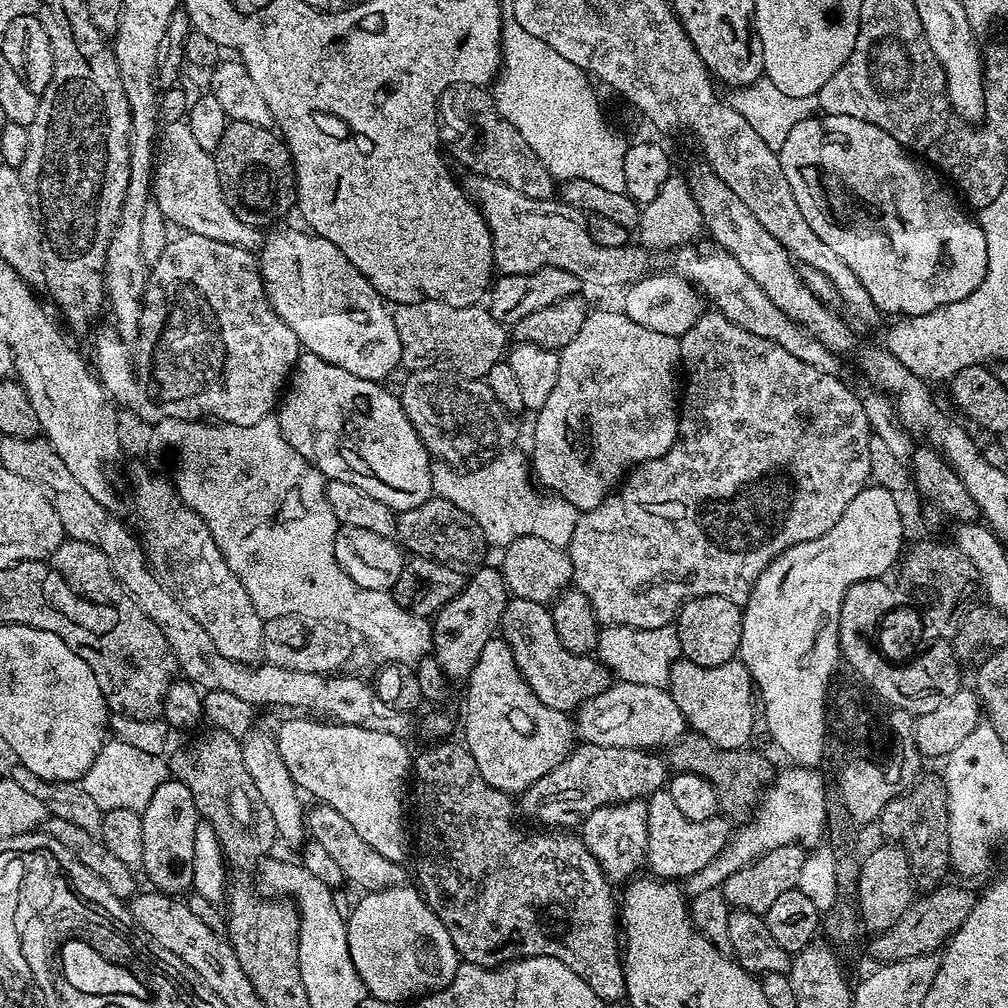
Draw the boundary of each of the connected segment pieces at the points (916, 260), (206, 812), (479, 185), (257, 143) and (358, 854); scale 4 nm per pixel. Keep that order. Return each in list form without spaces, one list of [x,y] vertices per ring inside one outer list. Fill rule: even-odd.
[[[815,114],[794,126],[778,155],[802,218],[854,270],[882,314],[889,312],[892,318],[930,314],[930,310],[950,306],[982,286],[982,278],[986,278],[986,238],[979,223],[967,216],[969,213],[947,187],[940,185],[941,177],[917,163],[886,130],[878,130],[862,118]]]
[[[217,728],[207,731],[173,754],[171,775],[194,794],[197,813],[211,824],[229,861],[259,861],[278,840],[274,814],[262,802],[258,786],[242,762],[241,741]]]
[[[468,174],[465,177],[462,187],[476,203],[492,231],[492,263],[503,275],[557,268],[570,270],[570,274],[579,278],[581,285],[619,290],[627,289],[629,284],[649,275],[650,252],[647,249],[639,246],[598,246],[598,242],[590,238],[585,214],[578,209],[556,198],[526,198],[526,194],[518,194],[518,190],[510,190],[510,186],[502,186],[502,182],[494,182],[485,176]]]
[[[229,122],[214,153],[216,173],[226,206],[242,221],[265,226],[293,211],[296,202],[296,171],[283,139],[272,128],[250,126],[250,122]]]
[[[315,805],[315,809],[309,809],[306,814],[306,826],[311,837],[329,851],[333,859],[336,859],[338,866],[342,867],[345,879],[351,884],[354,883],[364,889],[363,891],[376,891],[378,889],[388,889],[401,887],[407,880],[405,865],[392,861],[378,850],[374,850],[368,842],[359,836],[358,830],[338,810],[328,805]]]

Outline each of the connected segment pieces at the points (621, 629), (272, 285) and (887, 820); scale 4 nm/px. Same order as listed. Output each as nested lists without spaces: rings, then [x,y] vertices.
[[[617,624],[601,627],[595,655],[617,681],[659,688],[667,685],[672,664],[681,659],[678,634],[672,626],[658,630],[638,630]]]
[[[284,228],[281,232],[267,233],[262,247],[258,252],[260,276],[264,279],[264,289],[272,309],[294,330],[300,339],[300,347],[304,352],[313,352],[318,358],[338,366],[342,370],[354,374],[358,378],[366,378],[377,382],[387,381],[387,376],[395,368],[401,367],[402,341],[398,338],[398,326],[394,326],[392,308],[383,296],[370,286],[363,276],[326,238],[313,234],[311,231],[299,232],[296,228]]]
[[[921,775],[916,783],[901,796],[894,797],[885,806],[878,821],[878,827],[885,832],[889,841],[900,845],[900,849],[906,854],[910,862],[913,885],[921,893],[929,893],[945,883],[944,875],[950,872],[950,836],[948,834],[948,811],[946,810],[946,786],[943,775],[936,776]]]

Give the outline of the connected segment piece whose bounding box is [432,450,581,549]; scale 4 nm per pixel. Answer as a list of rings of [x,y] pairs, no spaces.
[[[516,451],[501,452],[483,468],[471,470],[457,470],[448,464],[433,463],[432,491],[446,502],[454,502],[454,506],[458,506],[458,510],[466,510],[466,514],[473,516],[478,522],[478,526],[482,526],[489,545],[507,546],[518,538],[537,536],[550,542],[550,546],[567,549],[568,543],[574,538],[574,526],[578,522],[581,509],[575,508],[573,504],[566,502],[560,496],[541,494],[530,471],[529,457],[525,453],[523,456],[522,453]]]

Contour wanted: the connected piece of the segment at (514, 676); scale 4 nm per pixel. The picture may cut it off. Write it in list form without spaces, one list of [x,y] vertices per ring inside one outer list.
[[[502,638],[482,646],[482,654],[478,654],[466,684],[462,740],[490,786],[509,794],[522,794],[572,753],[578,740],[573,717],[538,702]]]

